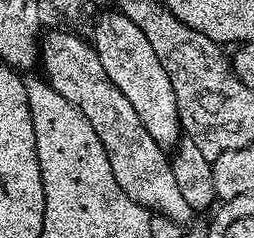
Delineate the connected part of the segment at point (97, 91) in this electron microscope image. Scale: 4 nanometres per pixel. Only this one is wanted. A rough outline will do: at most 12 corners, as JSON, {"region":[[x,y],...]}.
{"region":[[74,33],[41,72],[92,123],[120,191],[189,222],[167,150]]}

